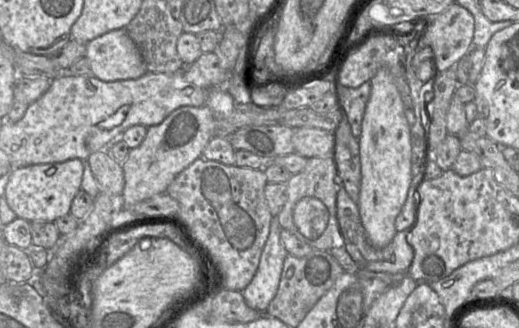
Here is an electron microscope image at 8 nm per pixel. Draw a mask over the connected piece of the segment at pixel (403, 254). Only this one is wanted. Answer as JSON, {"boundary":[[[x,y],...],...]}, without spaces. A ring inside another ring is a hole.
{"boundary":[[[344,186],[339,187],[337,193],[337,220],[346,250],[354,262],[360,269],[367,271],[389,273],[390,275],[407,274],[414,258],[414,250],[407,242],[407,236],[411,230],[407,228],[404,231],[397,232],[393,240],[384,248],[374,248],[367,240],[358,205],[347,194]]]}

